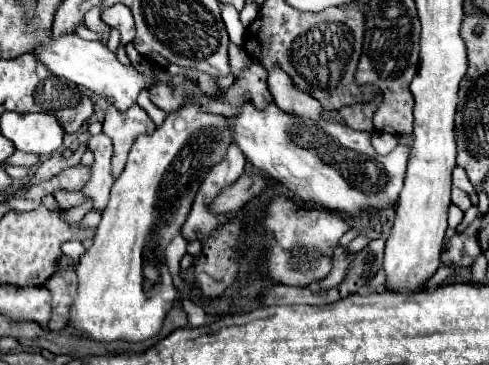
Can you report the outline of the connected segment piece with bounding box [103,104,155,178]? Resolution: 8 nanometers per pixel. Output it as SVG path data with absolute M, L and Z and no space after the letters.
M109 104L103 120L103 132L113 140L113 178L119 178L127 162L127 154L133 146L133 140L141 134L153 134L155 124L147 116L147 112L137 104L129 106L127 110L117 110L113 108L113 104Z

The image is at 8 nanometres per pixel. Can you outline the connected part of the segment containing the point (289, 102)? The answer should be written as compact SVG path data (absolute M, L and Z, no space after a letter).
M275 64L269 70L267 84L269 84L269 92L275 104L281 106L281 110L297 114L297 116L307 116L313 120L321 116L323 112L321 104L307 92L301 92L299 88L295 88L293 80L289 80L289 74L285 74L285 70L281 70L279 64Z

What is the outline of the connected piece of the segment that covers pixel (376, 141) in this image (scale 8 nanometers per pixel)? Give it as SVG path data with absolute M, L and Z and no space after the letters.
M375 132L372 136L372 145L379 154L389 154L397 146L397 138L393 134Z

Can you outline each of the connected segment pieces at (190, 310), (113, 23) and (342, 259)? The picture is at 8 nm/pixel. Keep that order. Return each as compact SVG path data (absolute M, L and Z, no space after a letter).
M189 302L189 304L185 304L185 310L187 310L187 314L189 314L189 324L191 326L195 326L195 328L199 328L199 326L203 326L203 324L207 324L205 322L205 310L203 308L197 308L193 302Z
M113 4L109 8L103 8L101 18L105 24L115 28L121 34L121 46L127 46L135 38L135 24L133 14L125 4Z
M337 246L335 252L333 252L333 268L331 268L329 276L325 276L323 280L317 282L319 288L333 288L333 286L341 284L349 262L351 262L351 256L345 252L345 248L339 248L339 246Z

